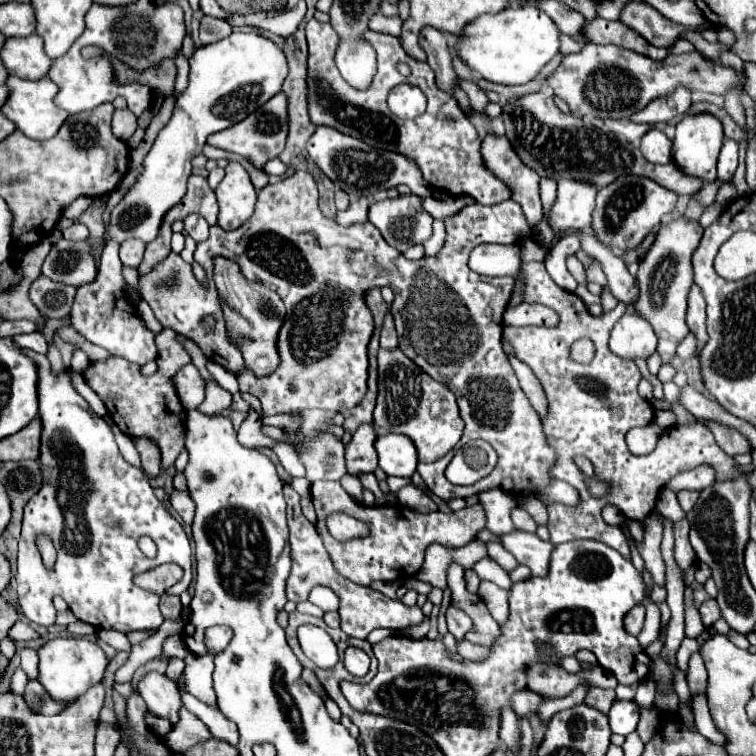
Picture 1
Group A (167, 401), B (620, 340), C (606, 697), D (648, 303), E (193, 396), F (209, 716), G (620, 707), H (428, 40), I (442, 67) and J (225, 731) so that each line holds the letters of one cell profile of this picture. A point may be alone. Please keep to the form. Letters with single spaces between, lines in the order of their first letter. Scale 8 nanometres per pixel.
A
B
C
D
E
F J
G
H I

